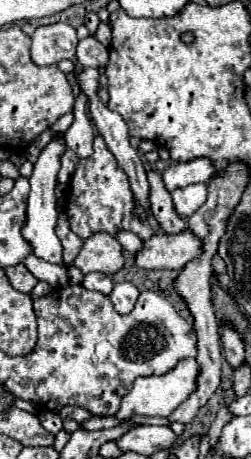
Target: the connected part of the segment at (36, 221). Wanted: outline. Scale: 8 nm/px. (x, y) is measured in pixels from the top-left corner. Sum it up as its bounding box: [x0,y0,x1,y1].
[22,134,64,264]

